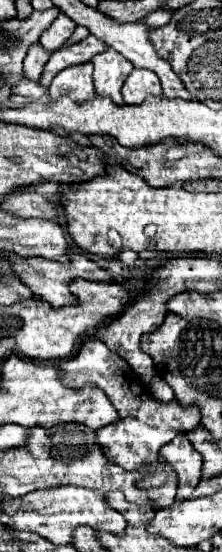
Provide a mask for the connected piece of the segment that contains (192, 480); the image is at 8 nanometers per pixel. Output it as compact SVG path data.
M178 435L172 443L164 445L160 449L160 455L170 463L178 475L178 495L176 501L184 501L190 497L194 487L200 481L200 453L190 445L190 441L184 435Z

